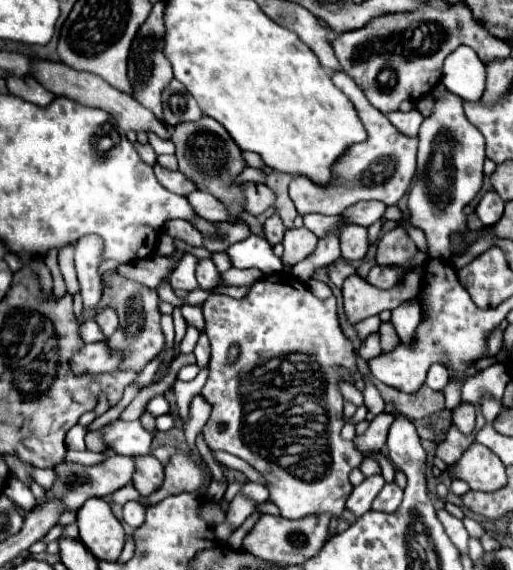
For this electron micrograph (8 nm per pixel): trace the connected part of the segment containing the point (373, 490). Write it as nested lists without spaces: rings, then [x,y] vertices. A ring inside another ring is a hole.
[[[376,474],[376,476],[370,476],[366,478],[360,486],[356,486],[346,502],[346,508],[352,510],[356,516],[362,516],[364,512],[370,510],[370,504],[372,500],[376,498],[376,494],[380,492],[380,488],[386,484],[384,476],[382,474]]]

